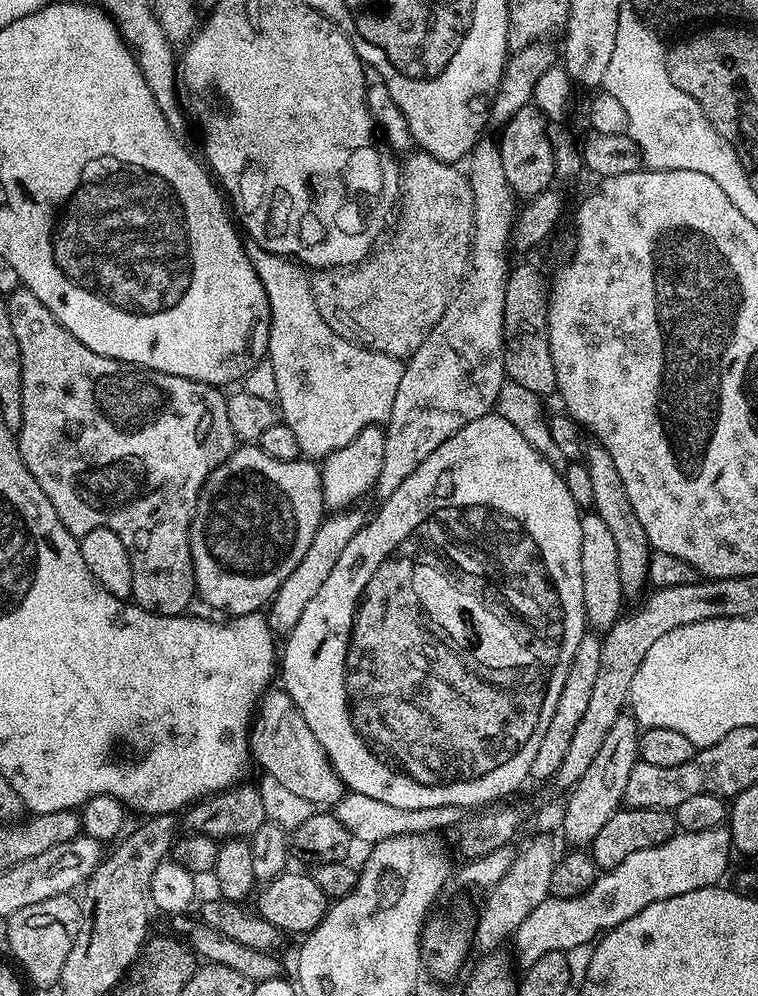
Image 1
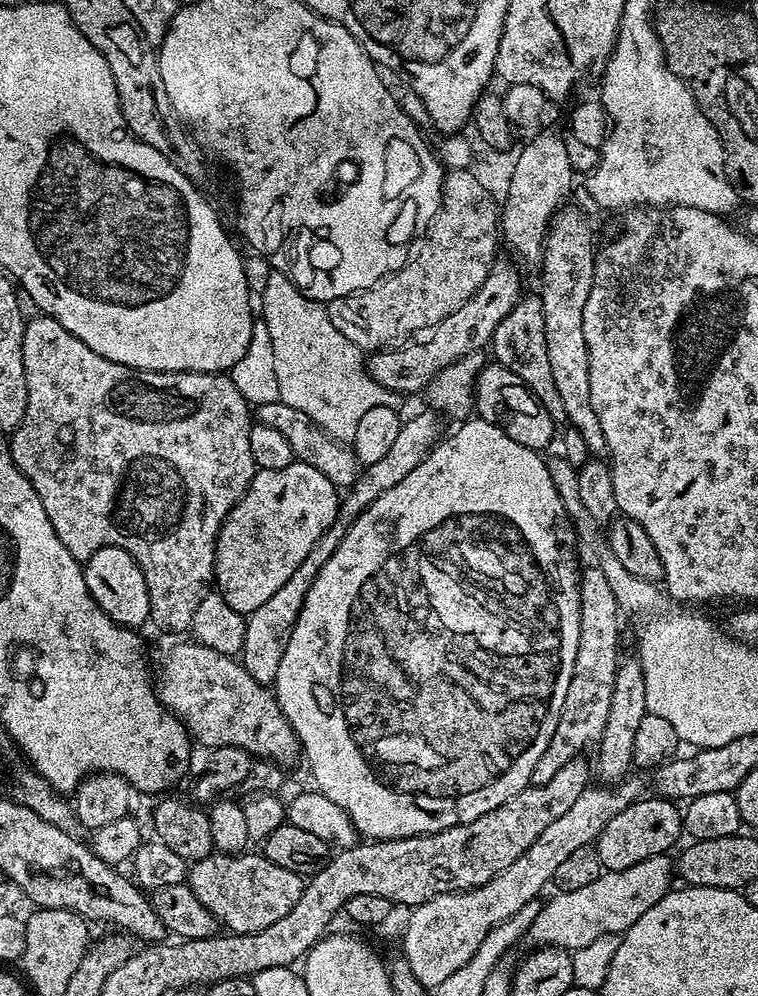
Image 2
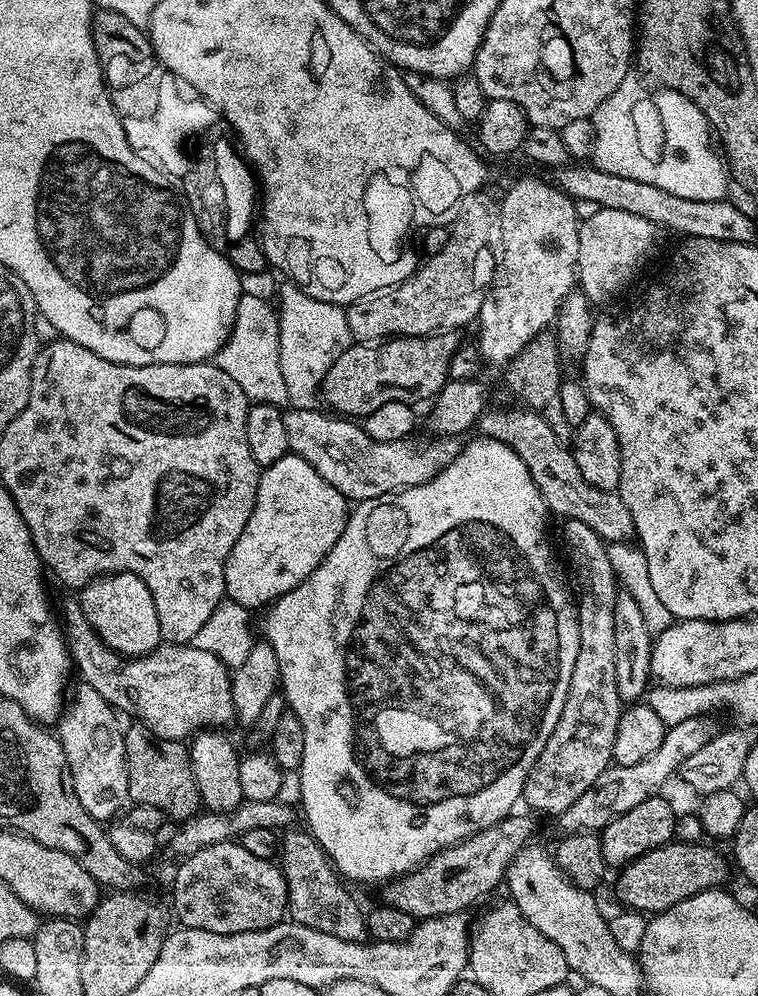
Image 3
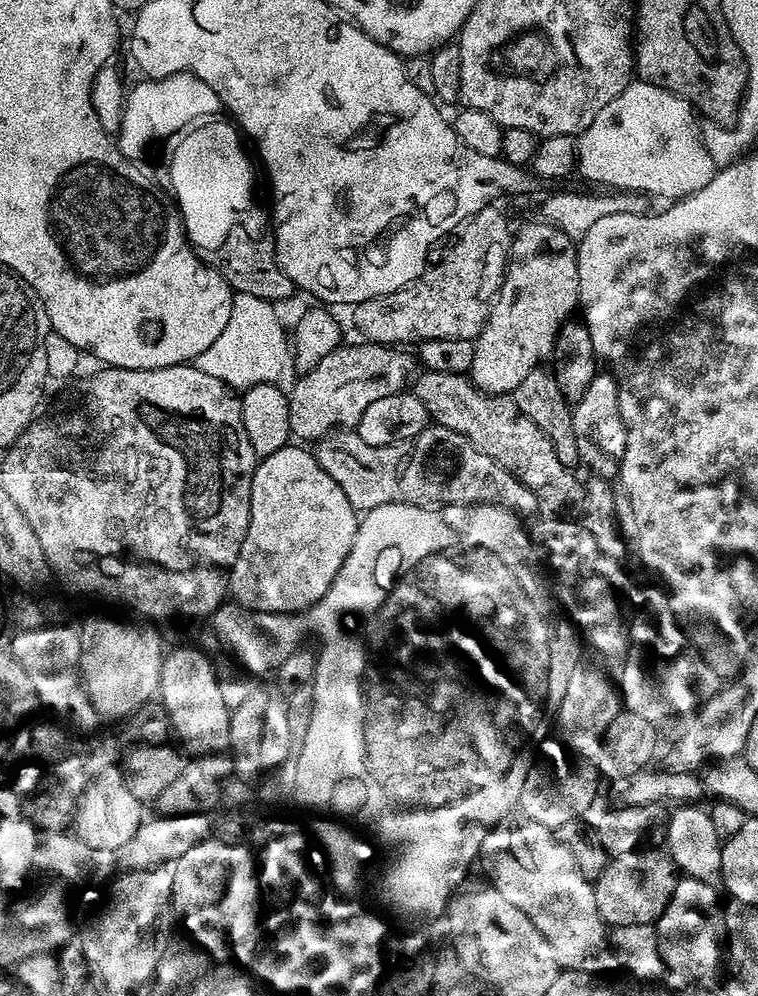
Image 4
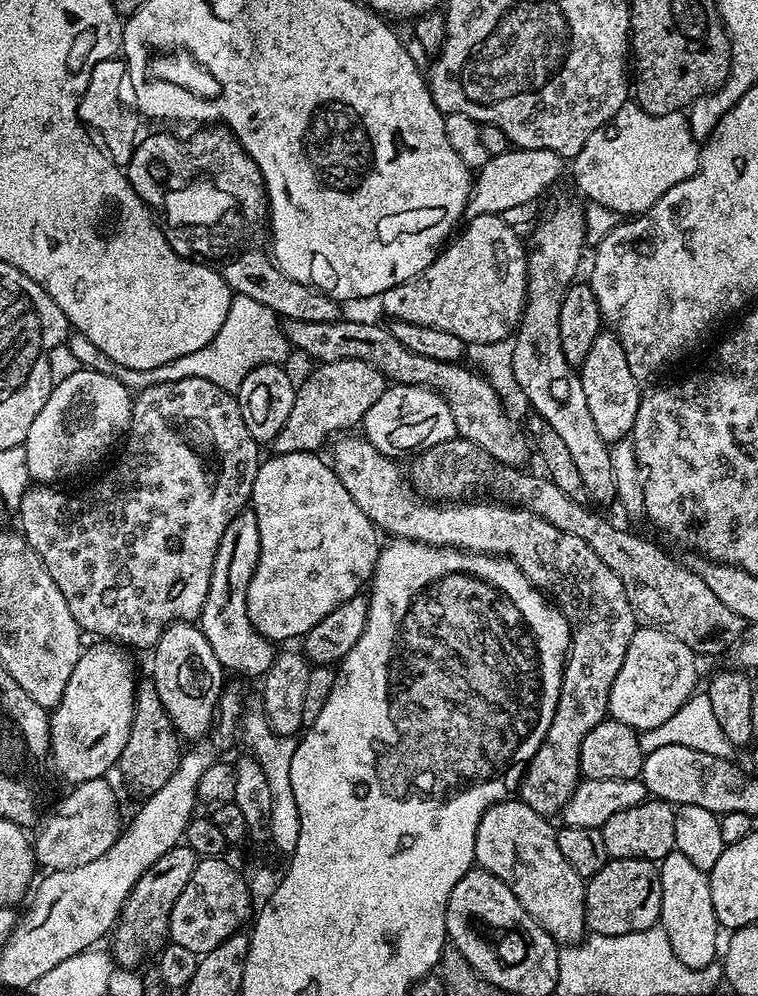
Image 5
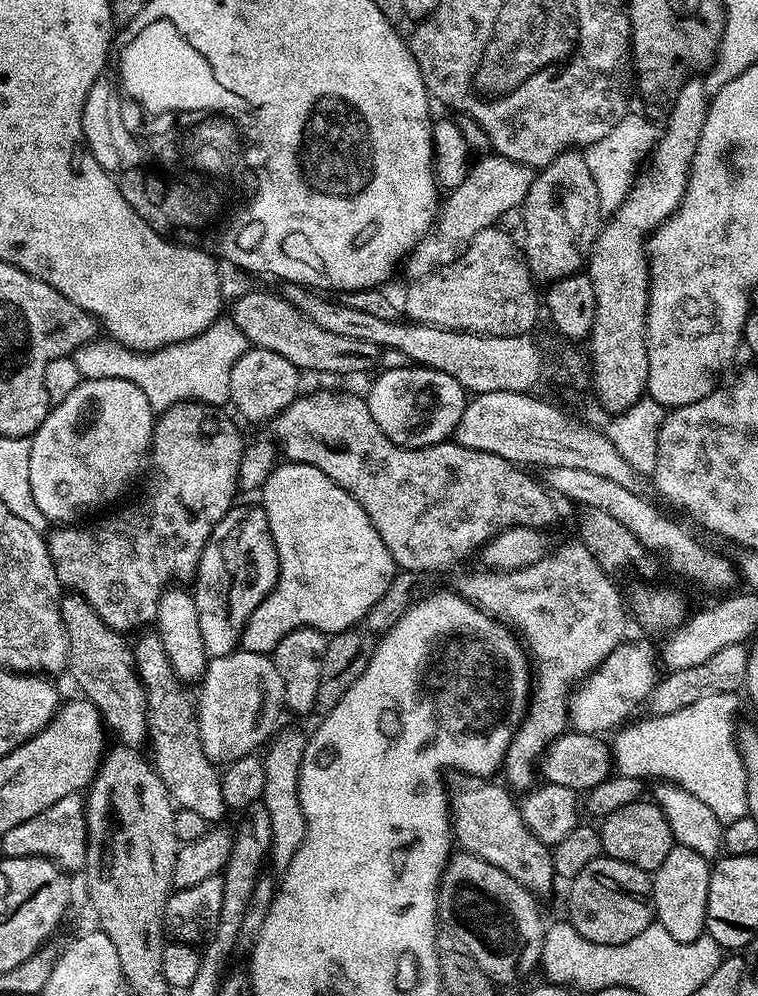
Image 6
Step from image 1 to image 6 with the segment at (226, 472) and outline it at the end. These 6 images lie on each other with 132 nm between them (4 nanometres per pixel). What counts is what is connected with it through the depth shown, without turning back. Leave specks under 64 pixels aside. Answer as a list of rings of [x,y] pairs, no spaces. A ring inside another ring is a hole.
[[[284,462],[273,468],[264,483],[263,496],[262,507],[278,550],[280,573],[270,595],[250,614],[239,647],[243,651],[272,654],[286,634],[301,628],[302,620],[284,593],[283,584],[288,576],[301,576],[306,587],[328,591],[325,602],[337,604],[344,611],[340,616],[344,624],[336,616],[329,618],[332,630],[341,625],[348,630],[355,629],[363,621],[365,609],[373,608],[386,594],[398,571],[386,542],[382,542],[366,510],[345,488],[309,464]],[[355,572],[364,572],[364,604],[356,597],[356,580],[352,577]]]

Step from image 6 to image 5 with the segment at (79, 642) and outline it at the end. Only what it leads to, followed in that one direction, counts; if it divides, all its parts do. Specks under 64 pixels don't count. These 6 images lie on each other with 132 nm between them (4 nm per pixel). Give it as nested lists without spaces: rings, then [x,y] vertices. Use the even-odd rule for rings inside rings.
[[[141,679],[136,686],[134,722],[130,726],[130,738],[126,738],[126,746],[120,755],[118,772],[141,792],[141,797],[147,798],[165,786],[178,768],[182,755],[182,744],[179,743],[176,728],[158,698],[158,690],[151,679]]]

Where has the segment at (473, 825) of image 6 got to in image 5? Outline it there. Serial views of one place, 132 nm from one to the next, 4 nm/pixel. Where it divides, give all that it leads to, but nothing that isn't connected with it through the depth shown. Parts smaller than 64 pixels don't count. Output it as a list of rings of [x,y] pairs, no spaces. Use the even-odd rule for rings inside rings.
[[[509,798],[492,804],[482,822],[478,822],[476,835],[476,864],[494,874],[522,902],[522,906],[552,935],[557,945],[579,944],[586,935],[584,922],[585,877],[579,876],[562,858],[556,841],[557,829],[539,816],[519,798]]]

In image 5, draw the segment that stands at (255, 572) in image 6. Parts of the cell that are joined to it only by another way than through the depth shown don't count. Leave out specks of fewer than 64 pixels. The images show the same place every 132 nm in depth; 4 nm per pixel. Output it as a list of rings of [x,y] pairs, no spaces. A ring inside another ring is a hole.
[[[250,510],[240,512],[226,526],[218,554],[214,558],[214,570],[210,574],[210,590],[206,594],[204,609],[200,611],[198,627],[204,631],[214,658],[229,673],[241,672],[248,676],[251,672],[263,673],[270,665],[274,655],[273,641],[254,630],[244,605],[244,588],[236,588],[236,536],[255,538],[258,534],[258,518]]]

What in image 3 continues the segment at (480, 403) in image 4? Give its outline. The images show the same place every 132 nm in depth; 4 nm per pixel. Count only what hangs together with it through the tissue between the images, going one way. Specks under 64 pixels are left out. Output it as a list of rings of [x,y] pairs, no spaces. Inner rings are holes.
[[[523,406],[515,407],[509,412],[504,408],[496,408],[493,412],[492,409],[485,411],[478,421],[479,435],[488,436],[491,440],[501,440],[506,446],[510,446],[510,450],[514,450],[514,454],[518,454],[518,458],[522,458],[526,470],[530,470],[530,478],[534,478],[534,486],[538,486],[553,517],[564,516],[565,521],[586,522],[586,526],[590,526],[590,530],[594,530],[594,534],[598,534],[601,540],[608,544],[631,541],[636,535],[634,518],[630,510],[626,510],[626,502],[622,502],[619,491],[607,492],[598,490],[596,486],[590,486],[590,482],[582,478],[582,470],[578,470],[578,462],[574,462],[569,445],[560,440],[558,434],[554,434],[554,430],[550,430],[548,423],[536,412],[530,412]]]

